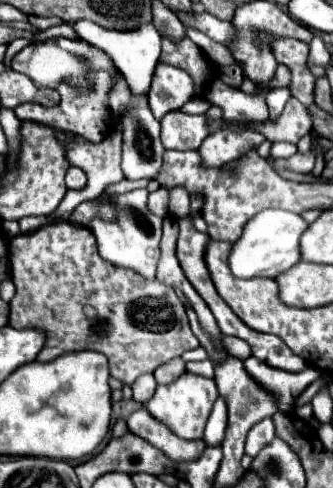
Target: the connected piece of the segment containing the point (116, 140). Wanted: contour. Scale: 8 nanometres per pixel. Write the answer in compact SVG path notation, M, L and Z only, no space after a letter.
M112 130L110 134L106 134L106 138L98 144L92 144L92 142L86 142L86 140L78 140L78 142L66 142L66 138L62 136L64 144L68 146L68 160L72 166L78 166L86 172L88 176L88 184L86 188L82 190L68 190L68 194L64 196L64 200L60 202L60 206L50 214L50 220L68 220L72 210L80 204L80 202L86 202L86 200L94 200L98 198L110 184L116 184L124 178L122 170L120 170L120 146L122 146L122 132L120 130Z

